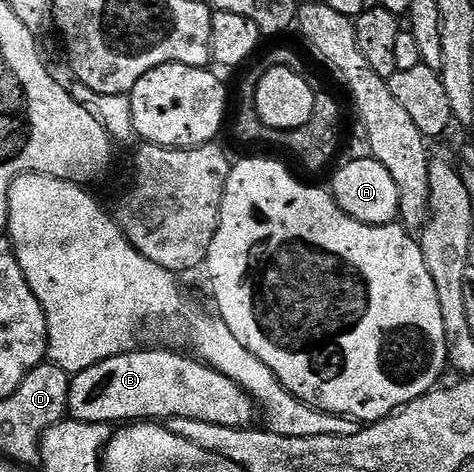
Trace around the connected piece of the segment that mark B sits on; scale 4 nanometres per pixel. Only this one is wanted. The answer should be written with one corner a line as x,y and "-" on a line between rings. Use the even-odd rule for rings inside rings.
141,348
132,350
128,354
119,354
113,358
102,360
98,364
94,364
94,368
86,368
82,372
71,375
72,383
70,384
70,392
68,393
68,414
77,422
103,422
105,424
131,424
141,420
167,420
170,418
189,418
190,420
206,420
210,424
222,424
226,428
248,428
253,425
252,422
258,418
258,407
248,393
242,388
238,388
238,384
234,384
234,380
230,380
230,376
226,376
222,372
218,372
213,366
207,365
195,357
187,356
183,358
183,353
177,352
172,348
159,348
160,350
148,350
152,348

